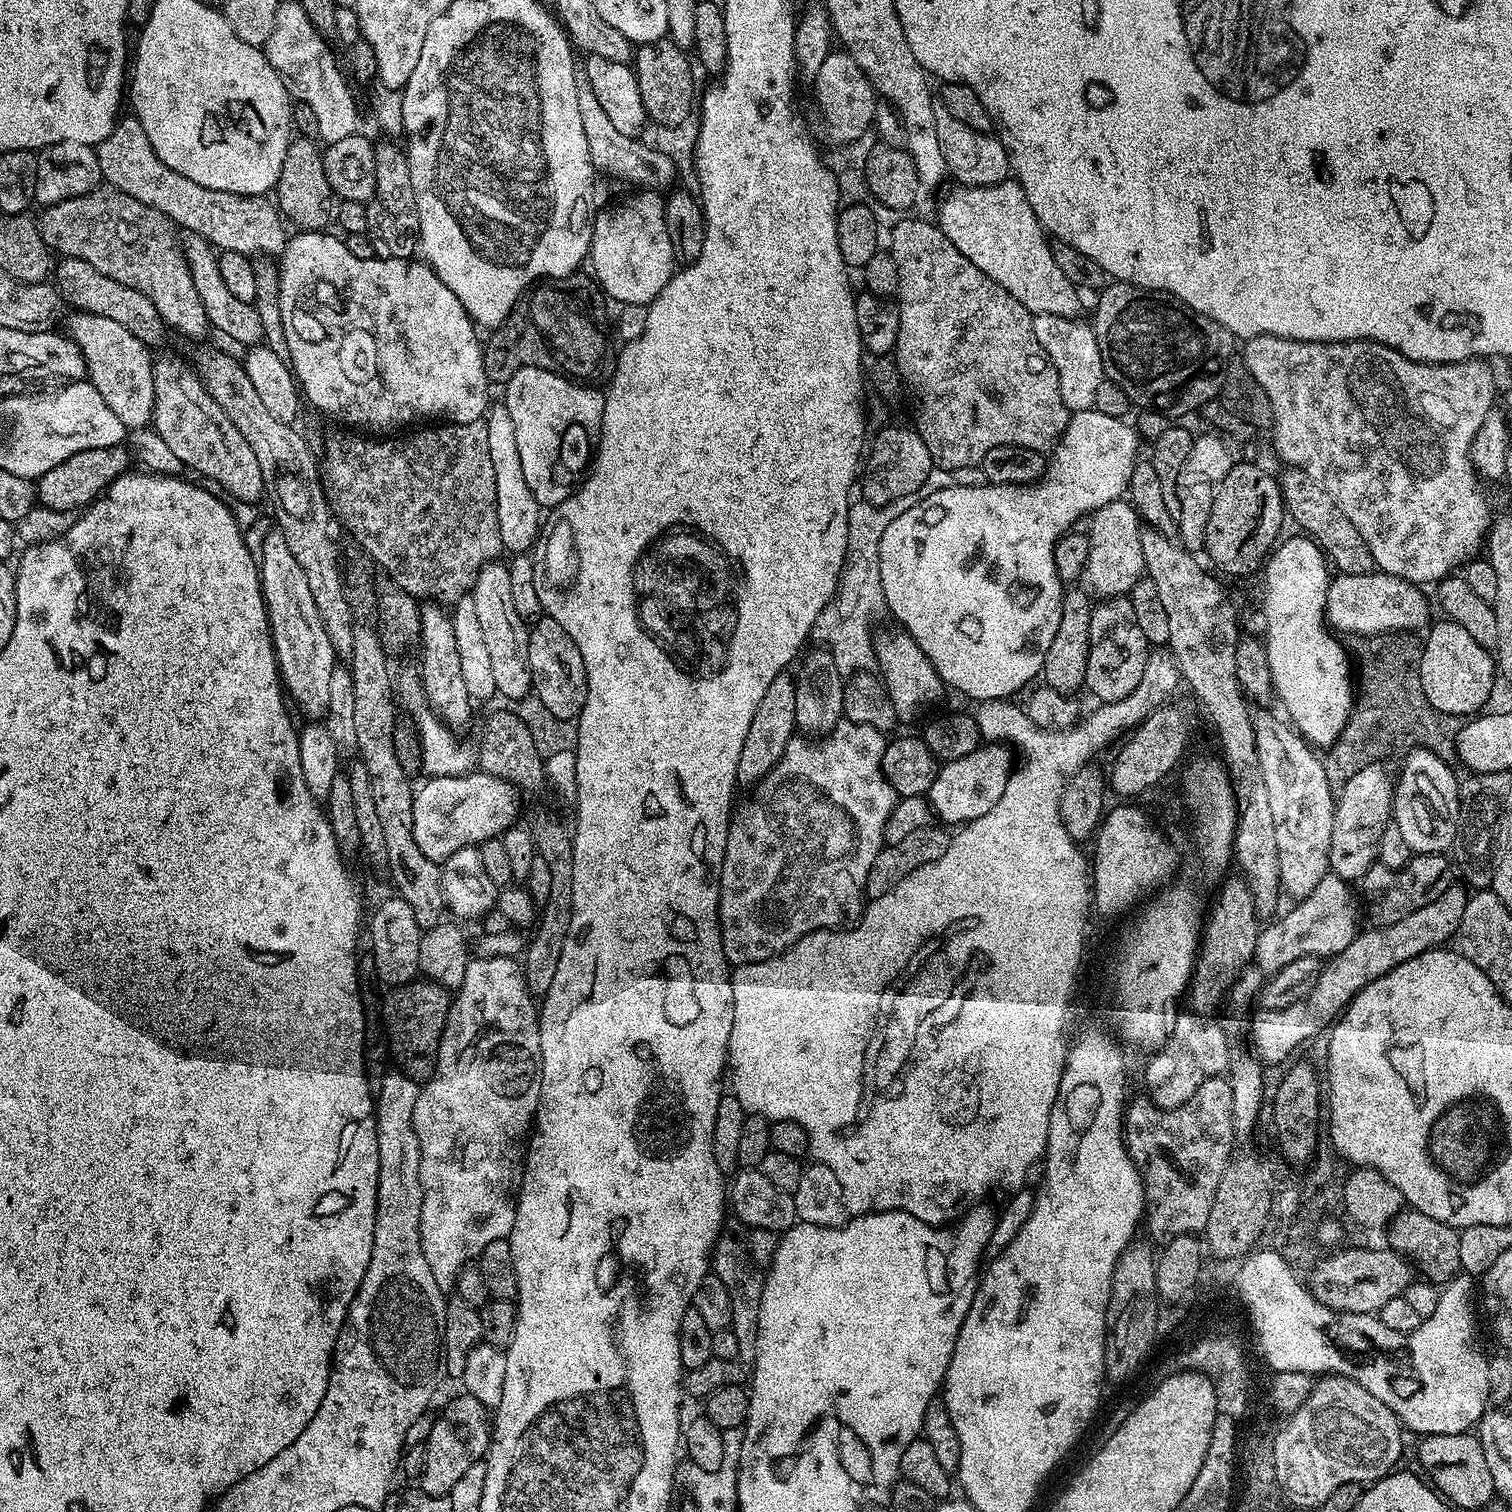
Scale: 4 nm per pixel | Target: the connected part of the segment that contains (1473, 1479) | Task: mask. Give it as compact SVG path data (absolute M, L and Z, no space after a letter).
M1468 1432L1438 1434L1437 1436L1425 1436L1419 1442L1421 1443L1420 1464L1428 1471L1429 1477L1427 1476L1427 1479L1435 1485L1439 1495L1447 1500L1449 1504L1457 1509L1484 1508L1491 1500L1494 1500L1494 1482L1490 1482L1490 1469L1486 1467L1486 1457L1482 1455L1482 1446L1475 1435Z

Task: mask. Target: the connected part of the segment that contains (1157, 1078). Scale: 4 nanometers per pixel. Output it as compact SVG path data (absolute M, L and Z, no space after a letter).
M1181 1011L1168 1041L1155 1049L1144 1068L1146 1095L1158 1108L1177 1108L1186 1103L1210 1078L1229 1071L1234 1057L1228 1049L1228 1036L1216 1018L1205 1018L1191 1011Z

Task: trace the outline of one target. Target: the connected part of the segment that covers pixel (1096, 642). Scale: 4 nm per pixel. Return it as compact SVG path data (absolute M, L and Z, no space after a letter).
M1128 596L1101 599L1090 614L1090 642L1086 658L1084 688L1097 696L1097 701L1109 704L1126 698L1142 682L1142 670L1146 670L1150 645L1146 634L1134 618L1134 606Z

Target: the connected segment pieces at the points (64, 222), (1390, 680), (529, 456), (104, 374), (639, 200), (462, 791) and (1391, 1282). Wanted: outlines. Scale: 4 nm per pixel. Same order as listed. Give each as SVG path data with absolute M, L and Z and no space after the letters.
M98 186L78 198L49 204L41 212L40 233L53 253L82 258L106 278L146 294L171 331L173 328L184 336L210 332L206 306L202 306L202 298L194 288L181 237L166 214L111 186Z
M1404 639L1376 640L1372 648L1360 648L1360 652L1368 652L1368 656L1364 656L1364 666L1358 670L1358 699L1352 717L1346 722L1340 739L1331 745L1329 752L1332 753L1323 757L1329 779L1343 782L1359 768L1383 761L1383 756L1390 755L1395 748L1427 750L1437 761L1459 765L1461 759L1456 753L1456 739L1460 733L1461 717L1442 714L1430 706L1422 690L1417 664L1408 660L1408 668L1404 668L1400 656L1392 656L1392 652L1376 652L1376 648L1416 648L1416 644L1408 644Z
M523 368L506 381L508 388L502 396L502 402L510 410L510 419L514 421L514 438L518 442L518 458L522 458L522 474L526 474L526 483L530 485L530 494L539 502L541 509L559 509L567 496L572 495L574 483L568 472L576 472L580 464L576 460L568 460L564 453L564 435L568 428L581 424L580 432L588 436L592 446L599 445L600 423L604 413L604 392L596 386L585 386L583 383L570 380L567 376L559 376L556 372L547 372L541 368Z
M82 312L73 315L73 317L66 332L72 337L84 356L84 361L88 367L87 379L98 390L98 394L102 394L102 398L106 398L106 404L110 406L110 410L114 410L114 414L118 414L118 420L124 424L125 429L135 430L149 427L153 423L155 410L154 374L152 373L154 356L148 353L151 352L149 345L143 344L133 332L126 330L126 326L121 326L120 323L112 321L111 318L91 316L89 312Z
M640 190L637 196L628 196L609 208L601 207L595 213L592 221L592 246L590 249L590 269L599 289L609 301L617 300L617 305L652 303L658 294L670 282L670 278L677 271L678 261L674 254L674 246L670 246L670 234L666 231L664 217L665 197L656 190Z
M473 770L466 776L434 776L425 781L414 792L413 832L414 842L429 860L442 862L458 850L503 837L505 830L517 823L521 797L497 776Z
M1387 1247L1343 1248L1336 1250L1341 1252L1318 1261L1312 1268L1310 1295L1336 1312L1378 1314L1390 1298L1403 1296L1404 1291L1414 1283L1413 1265Z

